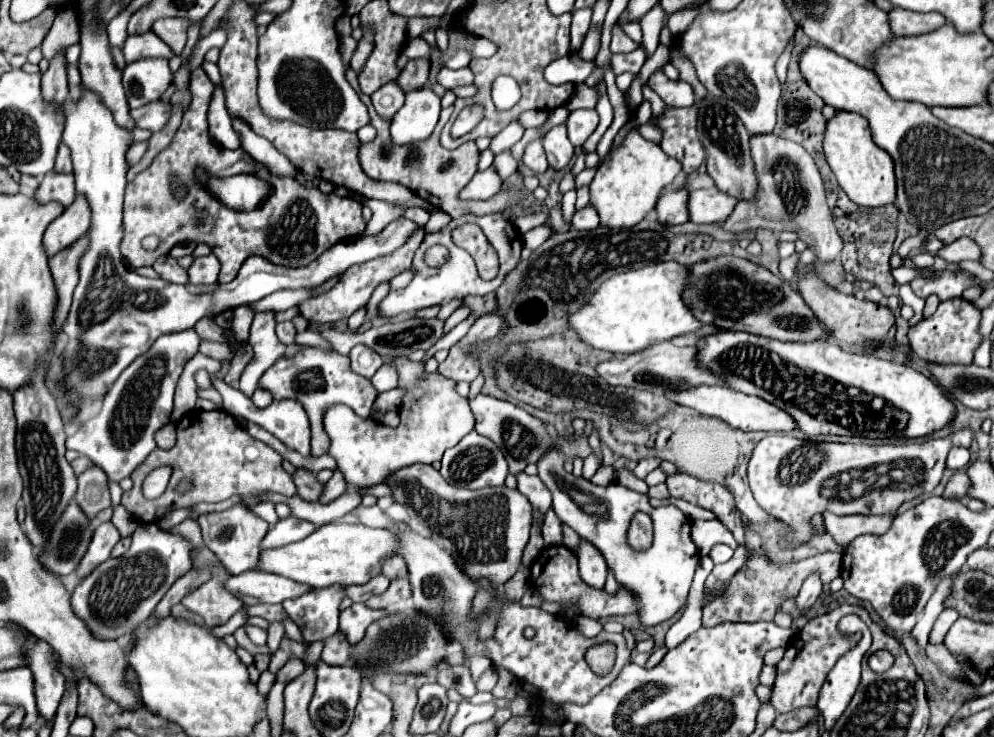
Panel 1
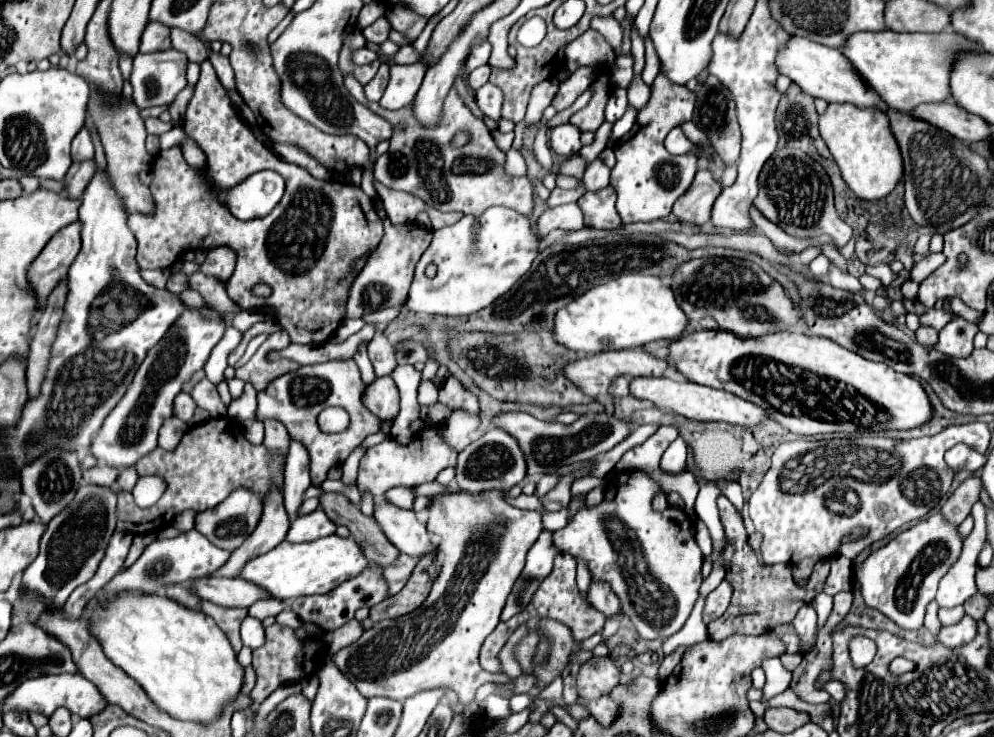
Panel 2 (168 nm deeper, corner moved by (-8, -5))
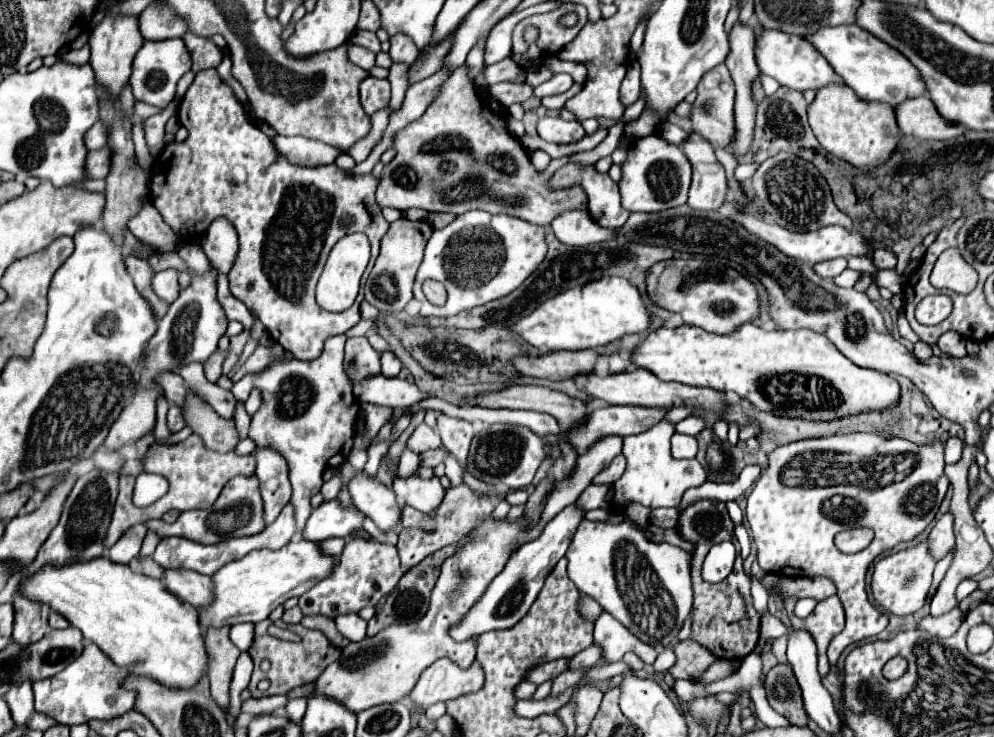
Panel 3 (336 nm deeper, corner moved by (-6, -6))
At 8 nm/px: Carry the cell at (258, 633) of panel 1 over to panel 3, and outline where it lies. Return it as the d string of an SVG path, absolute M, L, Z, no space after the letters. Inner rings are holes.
M240 622L230 628L230 640L240 648L248 650L254 642L254 624L252 622Z

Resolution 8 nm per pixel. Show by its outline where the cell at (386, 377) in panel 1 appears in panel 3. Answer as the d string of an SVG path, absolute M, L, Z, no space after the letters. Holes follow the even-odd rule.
M404 448L402 450L402 456L400 456L400 478L408 478L412 476L412 472L420 466L420 456L416 452L412 452L410 448Z

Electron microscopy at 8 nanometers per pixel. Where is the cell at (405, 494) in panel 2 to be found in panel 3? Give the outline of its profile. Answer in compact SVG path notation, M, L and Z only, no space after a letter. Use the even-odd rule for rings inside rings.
M418 476L398 478L394 480L392 490L406 506L412 506L424 514L438 508L438 502L442 502L444 498L444 488L438 482L438 478L430 480L422 480Z

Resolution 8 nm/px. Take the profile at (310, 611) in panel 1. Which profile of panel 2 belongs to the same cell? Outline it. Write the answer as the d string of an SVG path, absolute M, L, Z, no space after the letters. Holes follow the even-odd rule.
M372 561L368 563L368 569L360 573L360 577L352 577L352 581L344 581L344 585L338 585L336 589L332 589L332 593L324 593L320 597L296 597L290 607L292 611L298 613L302 621L310 621L310 623L316 623L324 631L332 631L348 623L354 617L356 609L372 607L384 601L386 597L388 597L388 583L382 577L382 567Z

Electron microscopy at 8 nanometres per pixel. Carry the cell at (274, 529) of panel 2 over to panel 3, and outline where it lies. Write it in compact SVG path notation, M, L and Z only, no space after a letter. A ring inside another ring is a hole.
M256 448L254 456L256 456L256 478L260 480L260 494L264 500L264 522L268 526L278 518L278 514L282 512L282 508L286 506L286 502L292 496L292 488L290 488L290 480L288 480L288 462L274 448Z

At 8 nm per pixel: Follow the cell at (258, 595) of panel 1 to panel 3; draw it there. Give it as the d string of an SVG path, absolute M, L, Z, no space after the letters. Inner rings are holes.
M166 570L166 586L174 596L194 608L206 608L214 600L212 576L202 576L192 570Z

